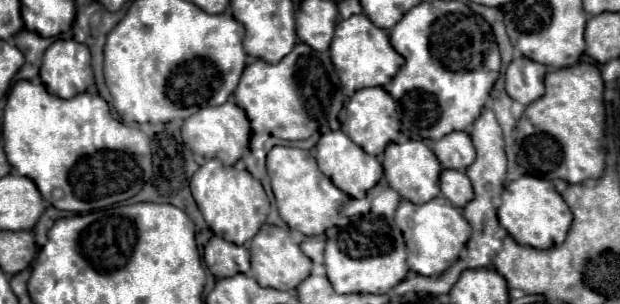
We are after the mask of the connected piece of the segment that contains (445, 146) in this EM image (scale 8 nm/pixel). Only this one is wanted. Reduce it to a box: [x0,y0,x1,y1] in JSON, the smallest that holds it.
[434,131,474,171]

